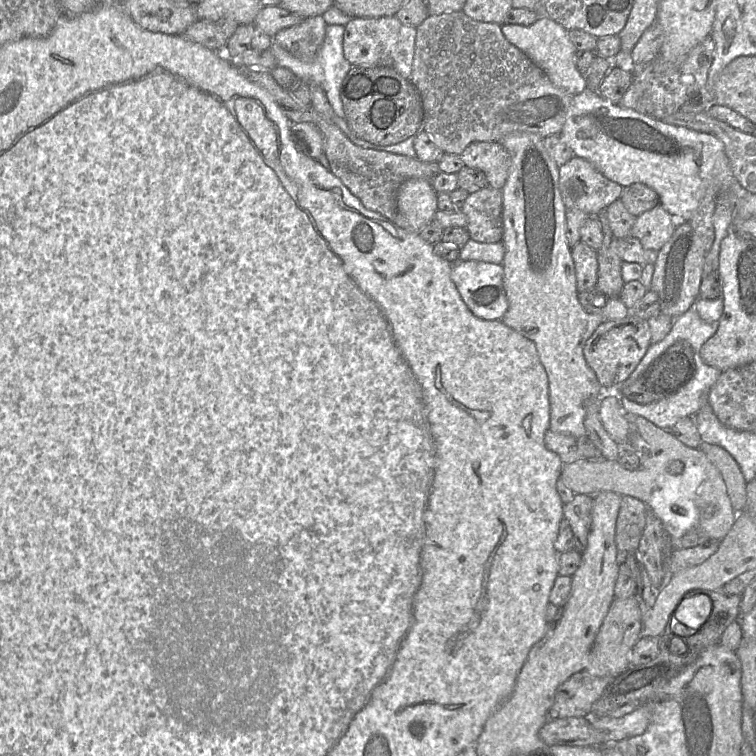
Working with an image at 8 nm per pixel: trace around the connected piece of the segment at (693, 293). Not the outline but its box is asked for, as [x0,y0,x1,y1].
[649,222,707,318]

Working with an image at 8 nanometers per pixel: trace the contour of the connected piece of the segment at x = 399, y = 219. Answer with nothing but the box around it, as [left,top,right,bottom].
[393,178,438,233]

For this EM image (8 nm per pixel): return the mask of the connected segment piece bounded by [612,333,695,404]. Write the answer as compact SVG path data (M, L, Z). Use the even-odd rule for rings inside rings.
M669 333L659 342L652 344L627 380L612 389L617 396L623 396L638 404L649 404L673 396L694 376L694 352L686 340L674 341Z

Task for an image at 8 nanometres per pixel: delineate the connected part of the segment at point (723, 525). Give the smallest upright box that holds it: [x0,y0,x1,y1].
[561,414,737,541]

